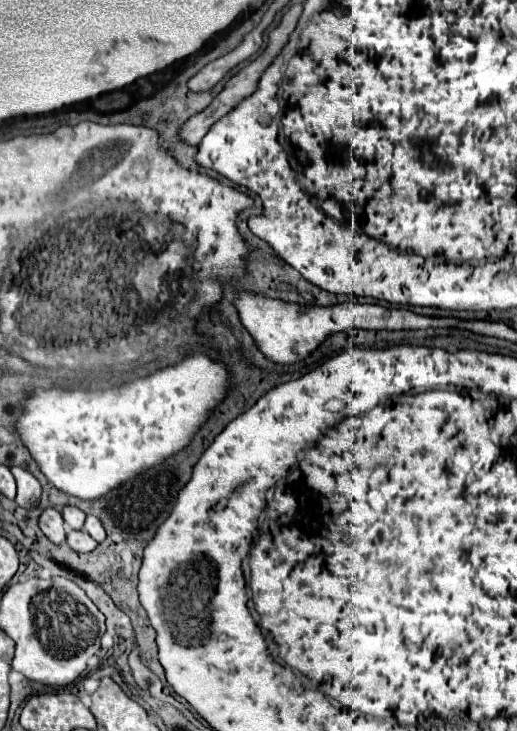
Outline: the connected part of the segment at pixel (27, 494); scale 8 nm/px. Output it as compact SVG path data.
M12 466L10 472L12 472L12 476L16 478L16 484L18 484L16 504L22 506L22 508L34 508L40 500L40 492L42 492L40 482L20 466Z

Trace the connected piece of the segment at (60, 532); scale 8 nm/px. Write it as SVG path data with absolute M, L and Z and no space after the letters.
M46 508L40 518L38 518L38 526L44 532L46 538L50 538L54 544L62 544L66 540L66 532L64 532L64 520L60 516L58 510L54 508Z

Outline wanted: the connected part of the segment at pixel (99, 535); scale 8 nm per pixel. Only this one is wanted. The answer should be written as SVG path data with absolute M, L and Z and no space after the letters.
M88 514L88 516L86 516L84 530L86 530L86 532L88 532L96 542L102 542L102 540L106 538L106 532L104 532L102 522L100 522L96 516L92 516L92 514Z

